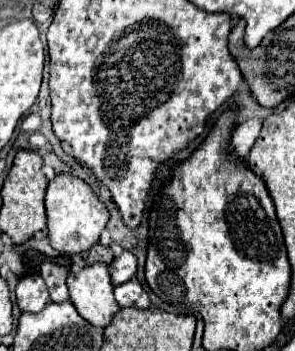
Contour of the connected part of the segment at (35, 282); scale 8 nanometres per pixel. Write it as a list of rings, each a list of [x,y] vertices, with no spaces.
[[[39,274],[25,276],[17,284],[17,304],[23,312],[41,312],[49,302],[49,292]]]

